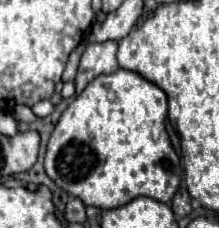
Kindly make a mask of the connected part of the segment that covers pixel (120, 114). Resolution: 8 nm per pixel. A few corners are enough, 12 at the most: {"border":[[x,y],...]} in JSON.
{"border":[[98,75],[50,135],[48,177],[84,205],[170,203],[166,93]]}

